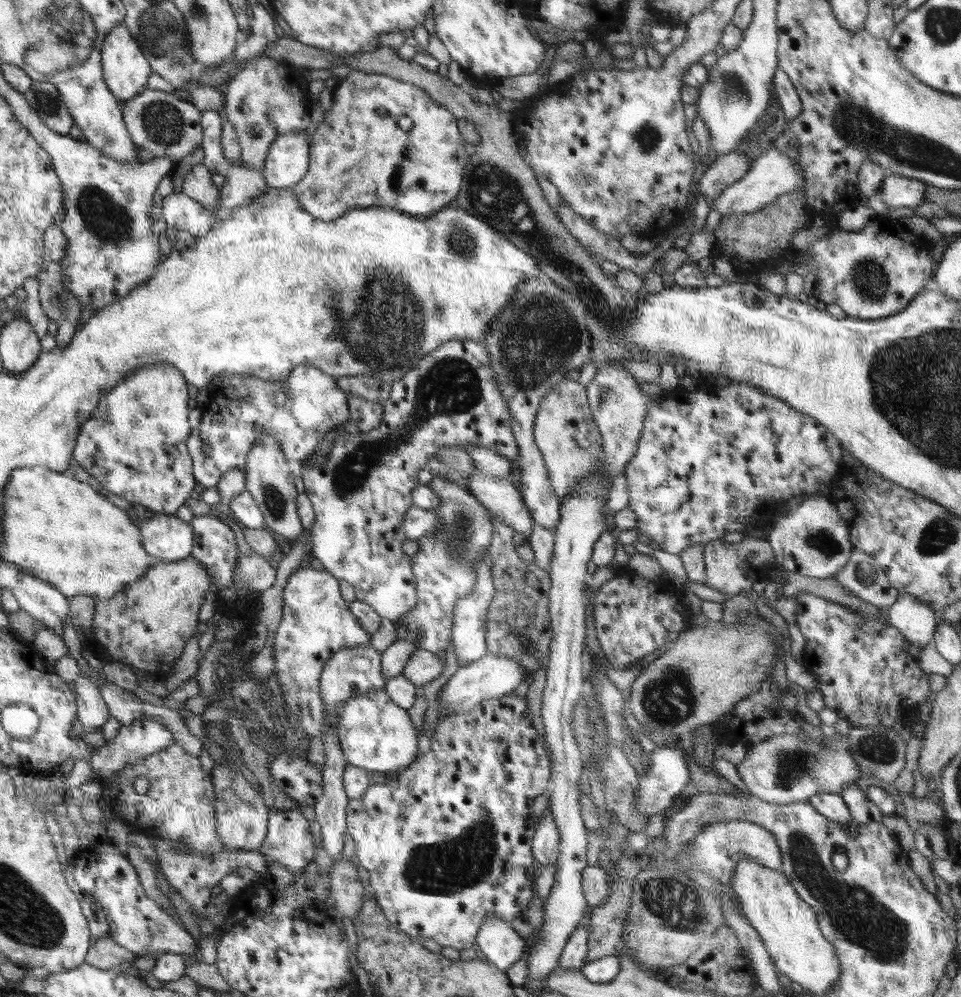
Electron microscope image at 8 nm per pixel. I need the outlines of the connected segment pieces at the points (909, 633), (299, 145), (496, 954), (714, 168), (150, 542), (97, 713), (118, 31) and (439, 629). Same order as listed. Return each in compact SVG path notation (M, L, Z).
M899 595L886 612L889 624L902 632L908 644L924 649L934 639L934 631L938 625L936 614L916 596Z
M284 134L270 146L261 173L268 187L292 189L300 183L308 169L308 135Z
M488 915L475 936L475 944L482 950L486 960L501 971L513 966L528 943L529 940L514 931L512 924L496 915Z
M737 148L729 154L711 159L704 176L699 180L699 188L709 206L718 195L721 195L722 190L742 179L750 166L748 156Z
M175 514L155 516L138 525L141 544L158 562L174 562L192 555L196 534L192 524L178 519Z
M79 677L74 683L80 729L87 733L101 731L110 714L98 685L88 677Z
M118 23L105 38L104 46L101 48L101 63L104 65L104 78L112 96L120 102L128 102L142 93L142 88L146 86L148 76L152 74L152 68L138 43L134 40L131 32L124 26L124 23Z
M435 475L428 486L439 496L439 505L431 508L437 516L437 527L433 535L419 540L418 551L409 557L418 602L394 624L404 628L402 637L414 643L416 649L428 650L446 660L454 625L454 603L474 591L475 560L491 545L493 522L492 514L465 486Z

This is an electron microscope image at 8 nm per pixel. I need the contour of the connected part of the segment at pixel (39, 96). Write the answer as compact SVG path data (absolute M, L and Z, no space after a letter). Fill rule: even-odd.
M34 79L32 86L23 93L23 96L44 125L53 132L69 135L75 124L73 116L66 109L60 92L50 81Z

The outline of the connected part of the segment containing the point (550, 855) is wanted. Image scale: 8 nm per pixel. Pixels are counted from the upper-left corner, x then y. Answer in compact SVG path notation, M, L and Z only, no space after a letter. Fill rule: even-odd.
M549 808L535 828L531 842L533 858L542 866L556 863L560 855L561 836L557 830L558 827Z

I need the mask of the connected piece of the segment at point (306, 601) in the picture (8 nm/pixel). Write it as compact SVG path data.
M311 566L295 569L284 588L282 599L282 619L272 646L275 659L273 670L278 678L274 687L286 707L298 715L300 726L309 740L312 736L323 740L330 727L337 736L344 701L336 705L332 717L326 717L326 705L320 691L321 670L336 652L344 648L368 646L373 639L372 634L361 627L349 604L342 599L337 577L326 571L319 572Z

